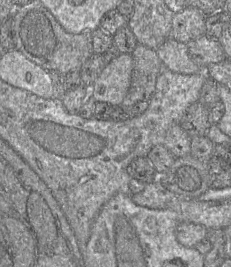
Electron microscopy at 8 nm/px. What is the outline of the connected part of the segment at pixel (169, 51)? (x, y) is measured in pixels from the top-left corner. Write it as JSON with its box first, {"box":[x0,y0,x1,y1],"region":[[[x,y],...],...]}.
{"box":[156,37,204,75],"region":[[[171,37],[156,49],[156,53],[162,64],[172,72],[184,75],[204,72],[204,69],[190,58],[187,44],[178,42]]]}

